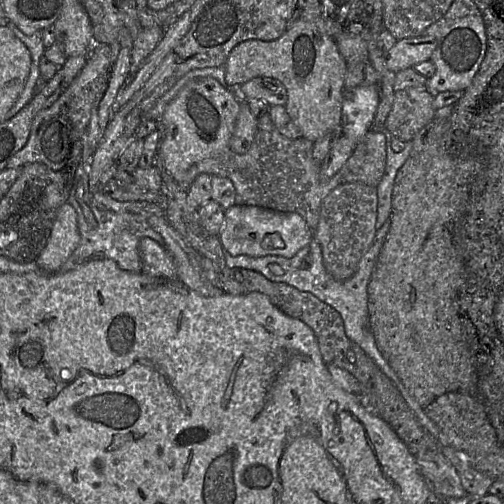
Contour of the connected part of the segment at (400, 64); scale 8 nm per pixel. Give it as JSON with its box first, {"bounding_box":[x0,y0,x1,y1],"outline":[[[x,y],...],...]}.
{"bounding_box":[383,35,435,73],"outline":[[[422,35],[398,40],[387,53],[383,54],[383,57],[386,67],[398,73],[430,60],[435,49],[435,39]]]}

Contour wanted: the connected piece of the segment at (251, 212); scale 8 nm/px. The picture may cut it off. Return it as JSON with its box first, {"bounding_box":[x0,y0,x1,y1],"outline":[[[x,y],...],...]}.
{"bounding_box":[218,205,313,258],"outline":[[[233,205],[225,210],[225,221],[218,235],[226,252],[231,256],[282,256],[292,258],[313,239],[305,221],[298,213],[282,213],[253,205]]]}

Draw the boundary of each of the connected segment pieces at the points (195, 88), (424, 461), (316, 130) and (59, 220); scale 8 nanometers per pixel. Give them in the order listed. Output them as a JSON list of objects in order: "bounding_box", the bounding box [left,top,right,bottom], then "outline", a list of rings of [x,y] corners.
[{"bounding_box":[158,77,240,183],"outline":[[[211,77],[197,78],[188,82],[164,109],[162,118],[158,121],[158,131],[161,132],[161,144],[158,150],[166,171],[182,183],[188,169],[195,163],[213,158],[229,150],[229,140],[232,136],[235,121],[240,110],[240,101],[217,80]]]},{"bounding_box":[416,451,467,499],"outline":[[[441,451],[427,452],[416,458],[416,462],[440,496],[448,499],[467,495],[458,472]]]},{"bounding_box":[225,20,347,142],"outline":[[[297,20],[278,39],[272,41],[247,40],[236,45],[226,61],[225,80],[229,86],[241,86],[254,78],[279,80],[287,91],[286,111],[293,123],[301,131],[301,137],[315,142],[342,123],[343,91],[347,73],[347,63],[341,56],[334,38],[327,34],[324,20]]]},{"bounding_box":[36,203,80,272],"outline":[[[69,203],[62,205],[55,217],[47,244],[36,264],[44,272],[57,272],[80,243],[78,217]]]}]

